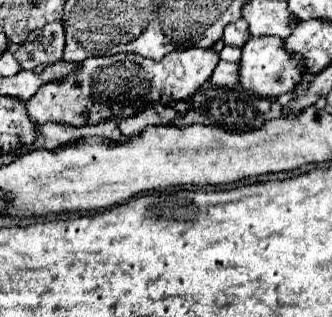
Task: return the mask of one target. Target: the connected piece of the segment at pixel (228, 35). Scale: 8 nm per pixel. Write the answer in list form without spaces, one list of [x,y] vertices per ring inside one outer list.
[[[244,18],[228,24],[226,32],[222,36],[222,40],[230,46],[242,46],[242,44],[246,44],[248,38],[250,38],[250,32],[248,32],[248,24],[246,24]]]

